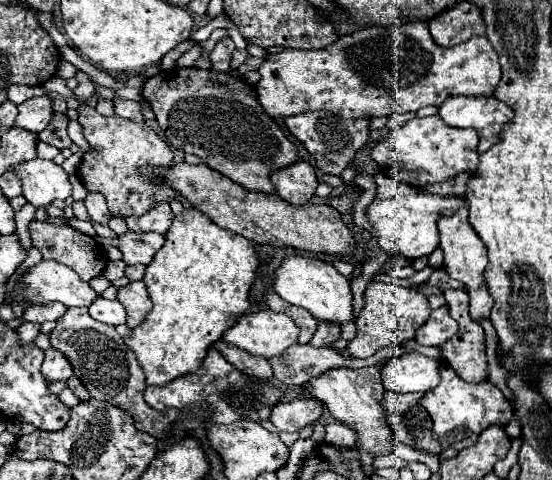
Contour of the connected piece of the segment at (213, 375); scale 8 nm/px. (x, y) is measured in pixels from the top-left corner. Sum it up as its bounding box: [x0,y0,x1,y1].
[145,349,281,423]

